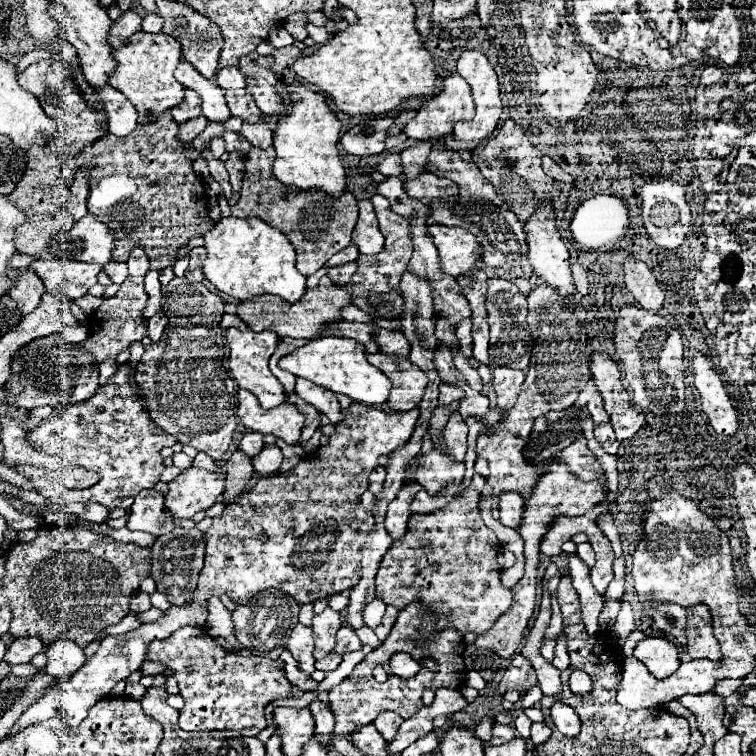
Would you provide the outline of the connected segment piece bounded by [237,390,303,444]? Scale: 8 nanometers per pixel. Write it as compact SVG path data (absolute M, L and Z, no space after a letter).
M237 392L237 416L245 428L261 434L273 434L287 444L297 444L303 430L303 416L299 414L295 404L283 402L277 408L265 410L257 402L257 398L247 392Z

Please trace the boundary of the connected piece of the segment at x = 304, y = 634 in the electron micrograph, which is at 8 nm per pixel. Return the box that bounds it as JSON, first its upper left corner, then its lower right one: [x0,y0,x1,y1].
[287,624,315,674]

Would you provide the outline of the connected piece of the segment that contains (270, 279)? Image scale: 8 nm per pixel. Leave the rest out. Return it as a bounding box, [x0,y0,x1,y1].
[203,216,307,304]

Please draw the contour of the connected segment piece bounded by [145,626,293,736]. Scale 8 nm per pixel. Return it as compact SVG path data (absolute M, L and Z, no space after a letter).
M185 626L165 640L151 642L147 646L145 660L165 664L165 668L171 670L171 674L177 678L179 694L185 700L185 706L181 710L183 730L237 730L241 736L257 736L267 726L263 716L265 706L277 698L289 698L293 688L293 684L285 678L285 670L279 660L255 656L251 650L245 648L227 652L203 628L197 626Z

